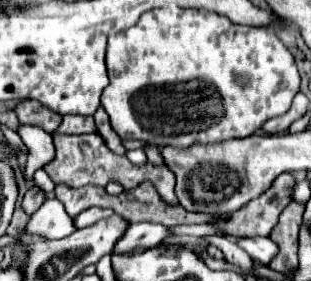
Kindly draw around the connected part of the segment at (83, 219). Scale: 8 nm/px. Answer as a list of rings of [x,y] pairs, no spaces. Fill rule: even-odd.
[[[87,208],[73,218],[73,224],[75,224],[75,228],[85,228],[89,224],[95,224],[99,218],[109,218],[111,212],[113,210],[109,210],[109,208]]]

